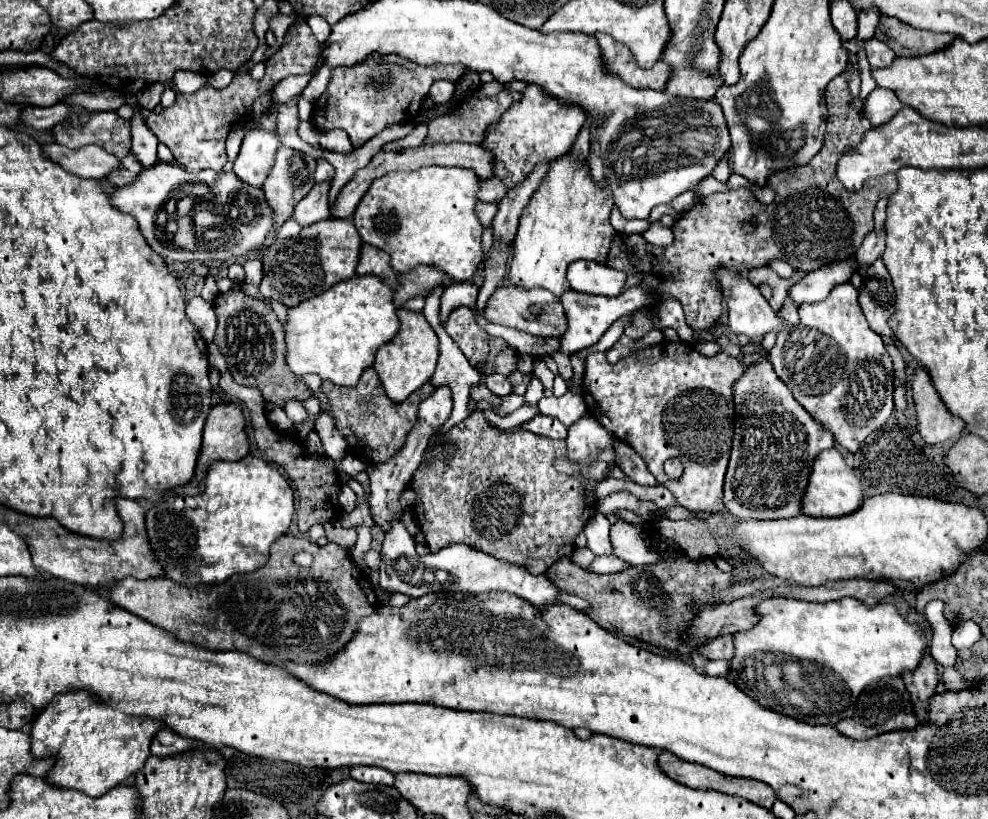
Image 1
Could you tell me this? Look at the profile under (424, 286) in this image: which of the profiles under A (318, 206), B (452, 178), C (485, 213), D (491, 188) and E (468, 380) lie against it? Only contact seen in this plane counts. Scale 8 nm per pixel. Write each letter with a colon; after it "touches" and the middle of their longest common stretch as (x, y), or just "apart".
A: apart
B: touches (427, 265)
C: apart
D: apart
E: touches (432, 290)

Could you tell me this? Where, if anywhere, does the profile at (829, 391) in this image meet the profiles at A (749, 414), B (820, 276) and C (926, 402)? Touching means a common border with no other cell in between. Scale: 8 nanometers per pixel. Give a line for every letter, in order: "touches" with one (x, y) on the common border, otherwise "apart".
A: touches (800, 402)
B: touches (826, 297)
C: apart

